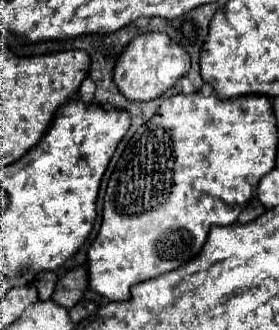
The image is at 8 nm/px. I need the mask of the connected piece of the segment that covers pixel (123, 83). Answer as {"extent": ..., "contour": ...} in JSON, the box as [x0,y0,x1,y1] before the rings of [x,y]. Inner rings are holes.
{"extent":[114,33,190,101],"contour":[[[166,33],[138,35],[118,57],[114,67],[114,83],[120,93],[130,101],[150,101],[172,89],[190,71],[190,55]]]}

